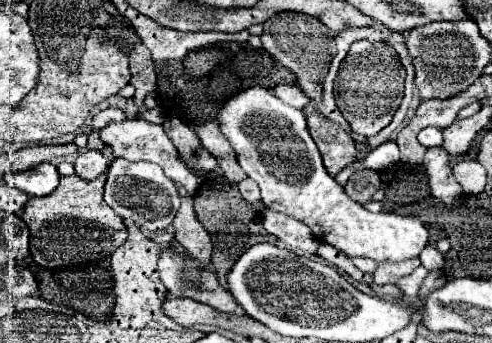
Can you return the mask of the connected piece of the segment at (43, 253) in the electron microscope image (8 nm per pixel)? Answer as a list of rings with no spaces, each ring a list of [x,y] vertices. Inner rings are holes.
[[[76,174],[62,176],[60,186],[50,196],[28,200],[28,204],[24,206],[22,220],[30,228],[30,254],[40,266],[44,266],[44,268],[68,268],[68,266],[78,266],[78,264],[86,264],[86,262],[108,260],[112,256],[114,248],[120,248],[126,242],[128,230],[126,230],[122,218],[116,216],[102,198],[104,180],[106,180],[106,174],[100,174],[92,182],[84,182]]]

